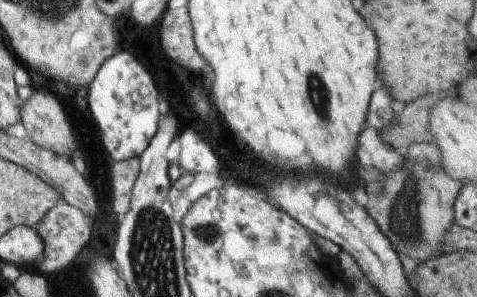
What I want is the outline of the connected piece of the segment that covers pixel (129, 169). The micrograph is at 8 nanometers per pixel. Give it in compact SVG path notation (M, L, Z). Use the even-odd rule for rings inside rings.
M139 157L112 164L110 179L112 184L112 208L121 218L128 212L132 202L132 191L138 176L140 176Z

